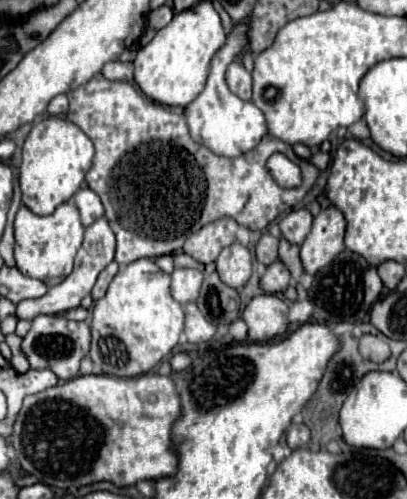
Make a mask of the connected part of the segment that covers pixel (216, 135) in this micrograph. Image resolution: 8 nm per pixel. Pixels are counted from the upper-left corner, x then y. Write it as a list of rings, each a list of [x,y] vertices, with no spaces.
[[[246,24],[234,26],[234,30],[228,34],[226,44],[220,48],[218,56],[214,56],[212,60],[206,88],[200,92],[198,98],[194,98],[186,106],[186,120],[188,120],[190,136],[198,140],[198,144],[206,144],[212,152],[218,152],[222,156],[240,156],[252,150],[254,146],[258,146],[258,142],[268,136],[268,126],[266,126],[266,118],[262,110],[256,108],[252,102],[244,102],[236,94],[232,94],[224,80],[224,72],[228,64],[234,62],[236,56],[246,46],[246,28],[248,28]]]

